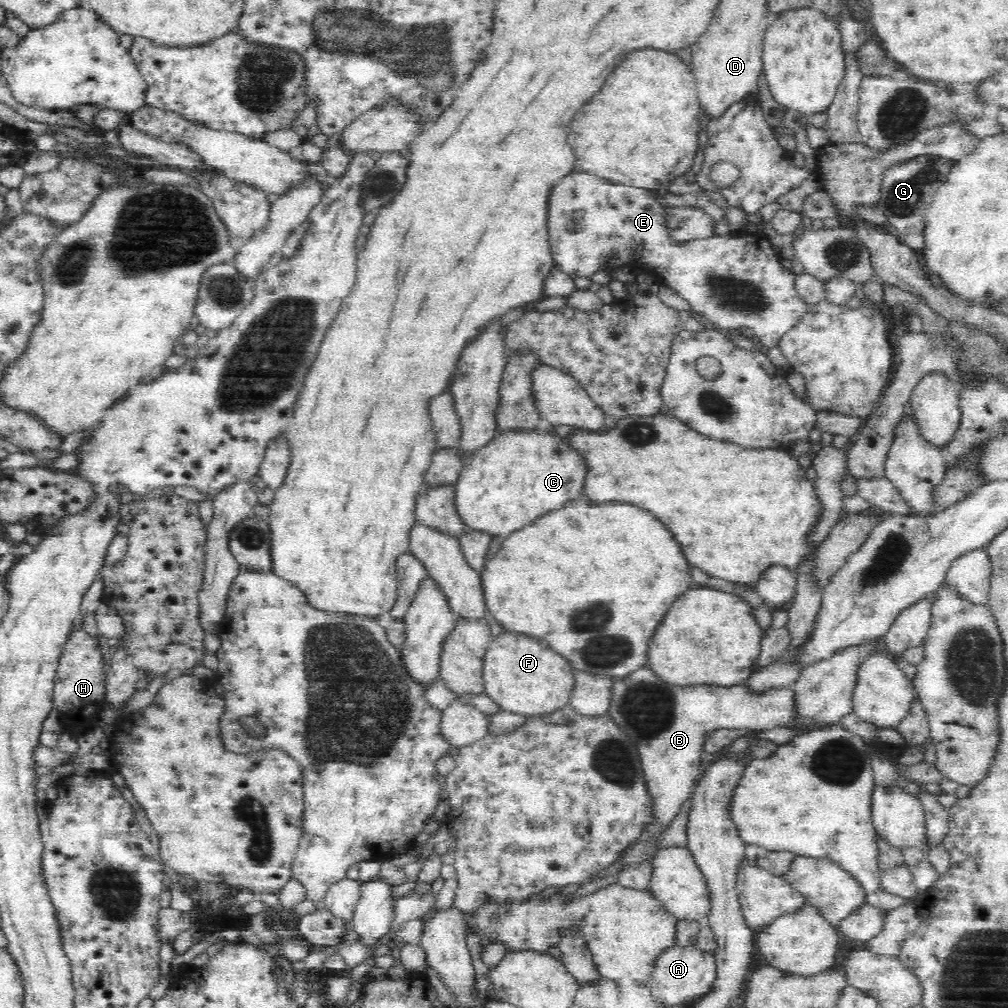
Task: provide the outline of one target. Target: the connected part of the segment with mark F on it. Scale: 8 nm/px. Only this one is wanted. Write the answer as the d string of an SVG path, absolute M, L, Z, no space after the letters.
M502 632L487 644L483 656L485 693L503 711L536 717L552 713L569 703L574 688L574 669L560 654L556 654L544 640L518 632Z

